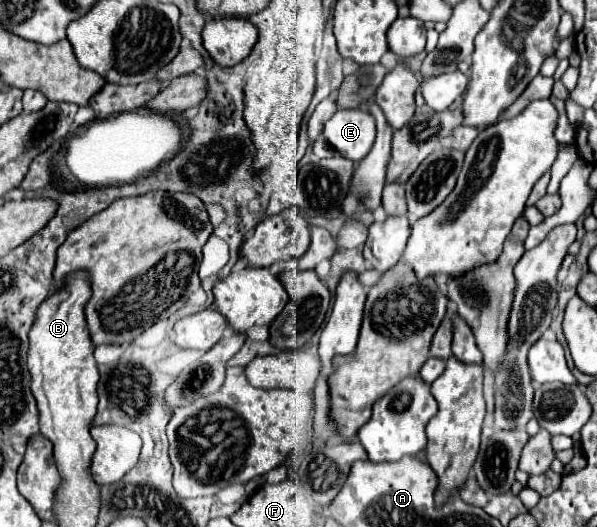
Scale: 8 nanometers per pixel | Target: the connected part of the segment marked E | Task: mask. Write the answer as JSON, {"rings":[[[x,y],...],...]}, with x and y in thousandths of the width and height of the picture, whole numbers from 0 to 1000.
{"rings":[[[564,207],[544,233],[541,260],[588,306],[605,306],[625,279],[628,230],[605,207]]]}

